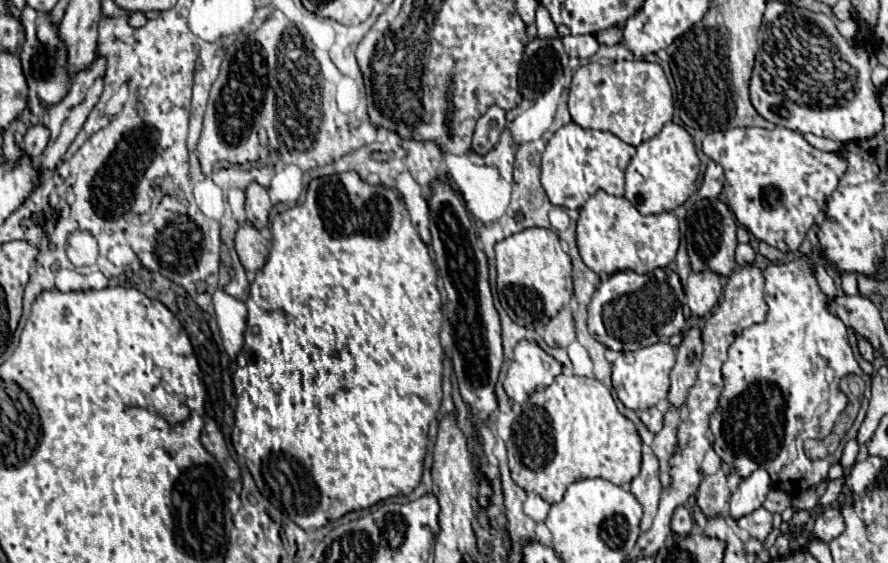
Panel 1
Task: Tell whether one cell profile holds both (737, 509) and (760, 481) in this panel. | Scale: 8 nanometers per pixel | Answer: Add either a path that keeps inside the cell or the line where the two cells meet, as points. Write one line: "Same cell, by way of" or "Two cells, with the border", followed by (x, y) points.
Same cell, by way of (748, 493)

